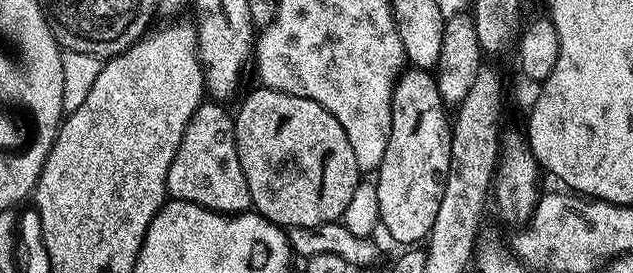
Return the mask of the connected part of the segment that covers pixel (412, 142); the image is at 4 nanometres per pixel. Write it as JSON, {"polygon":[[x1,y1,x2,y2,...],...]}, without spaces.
{"polygon":[[412,68,400,73,400,79,396,81,396,88,392,91,390,142,386,142,386,154,382,154,382,162,374,176,378,190,380,224,398,243,404,244,400,246,416,246,427,241,428,232,438,215,438,206,442,206,442,194,448,181,452,157,452,126,450,112,446,109,448,108,436,84,436,76,431,71]]}

